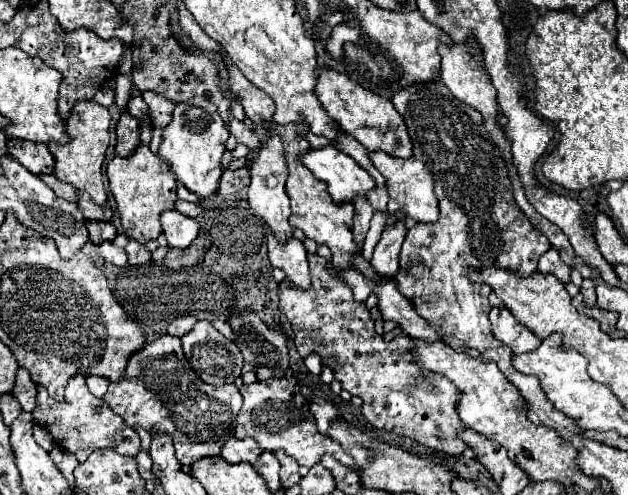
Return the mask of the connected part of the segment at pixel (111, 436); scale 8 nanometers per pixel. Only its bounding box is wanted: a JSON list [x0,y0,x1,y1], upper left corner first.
[32,374,140,462]

